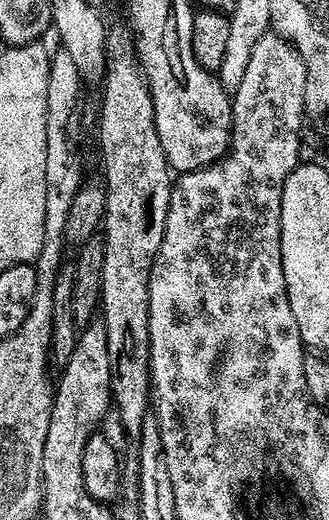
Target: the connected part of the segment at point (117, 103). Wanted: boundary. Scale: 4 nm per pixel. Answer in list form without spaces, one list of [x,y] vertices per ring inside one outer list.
[[[113,26],[105,39],[105,95],[101,105],[101,151],[105,167],[106,209],[103,220],[104,251],[101,285],[101,319],[107,331],[108,358],[112,369],[112,400],[121,423],[133,439],[140,438],[143,419],[151,407],[152,374],[149,372],[150,293],[153,263],[162,245],[173,177],[155,127],[153,96],[137,62],[135,39],[128,26]]]

